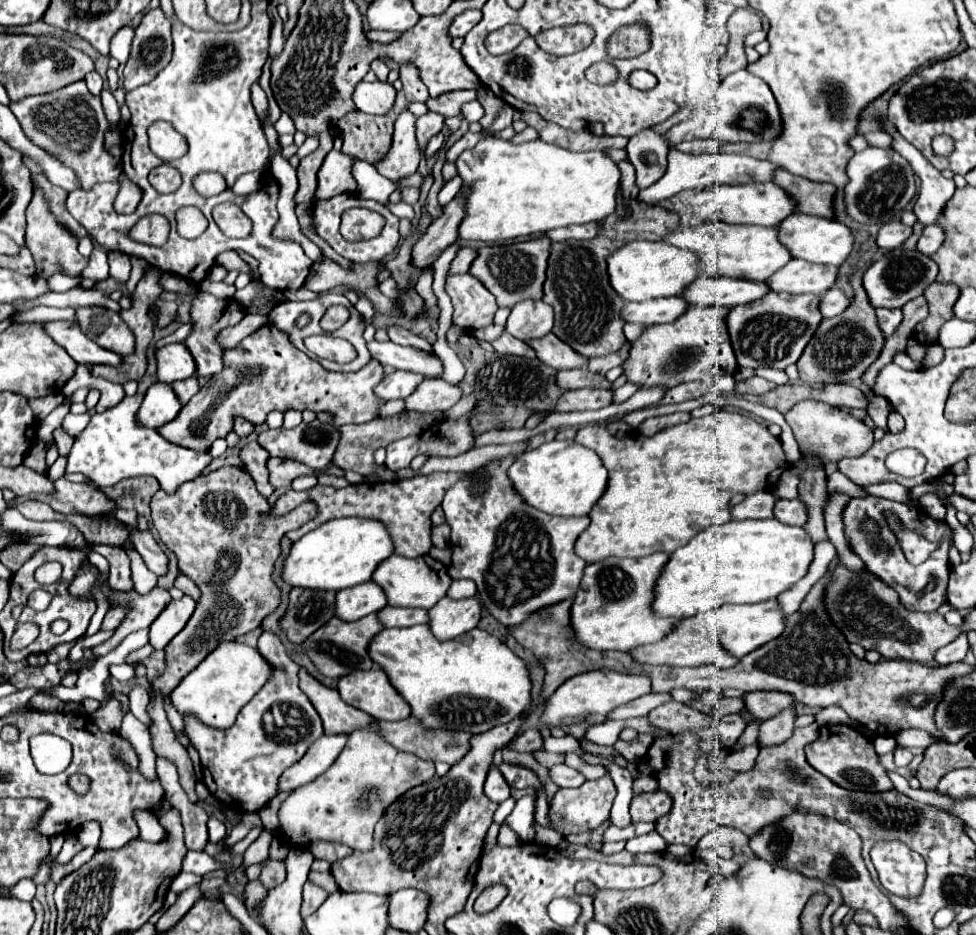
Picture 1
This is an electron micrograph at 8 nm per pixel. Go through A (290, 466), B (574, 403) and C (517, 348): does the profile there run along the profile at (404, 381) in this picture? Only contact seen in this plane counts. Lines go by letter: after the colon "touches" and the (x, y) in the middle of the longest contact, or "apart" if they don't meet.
A: apart
B: apart
C: apart

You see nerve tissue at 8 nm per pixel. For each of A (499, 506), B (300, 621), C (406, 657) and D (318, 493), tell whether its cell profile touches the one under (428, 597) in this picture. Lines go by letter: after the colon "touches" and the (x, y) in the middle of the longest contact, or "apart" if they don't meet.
A: touches (448, 573)
B: apart
C: apart
D: touches (410, 557)

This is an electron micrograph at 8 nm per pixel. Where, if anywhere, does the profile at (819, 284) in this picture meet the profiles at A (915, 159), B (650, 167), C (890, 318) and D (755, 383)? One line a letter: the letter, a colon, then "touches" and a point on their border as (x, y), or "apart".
A: apart
B: apart
C: apart
D: apart

